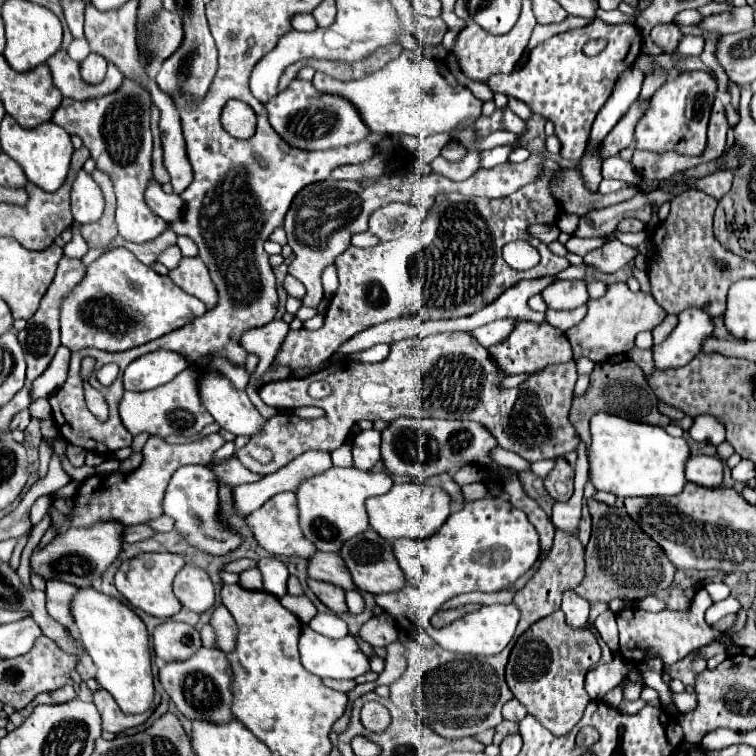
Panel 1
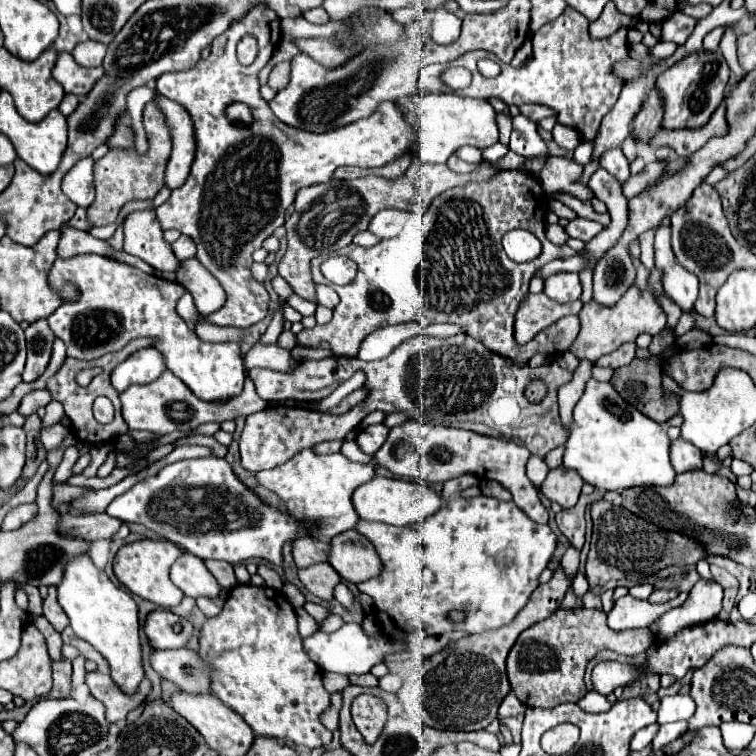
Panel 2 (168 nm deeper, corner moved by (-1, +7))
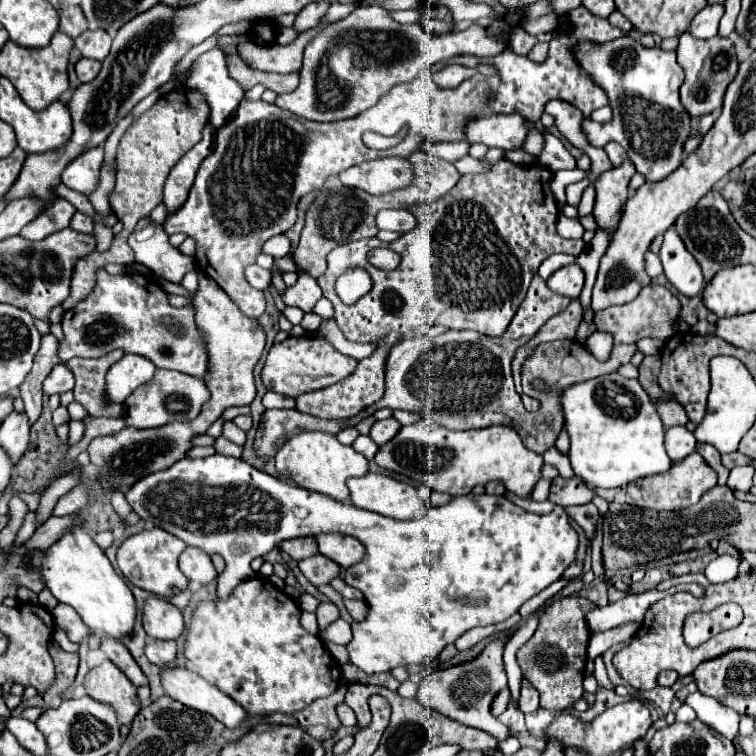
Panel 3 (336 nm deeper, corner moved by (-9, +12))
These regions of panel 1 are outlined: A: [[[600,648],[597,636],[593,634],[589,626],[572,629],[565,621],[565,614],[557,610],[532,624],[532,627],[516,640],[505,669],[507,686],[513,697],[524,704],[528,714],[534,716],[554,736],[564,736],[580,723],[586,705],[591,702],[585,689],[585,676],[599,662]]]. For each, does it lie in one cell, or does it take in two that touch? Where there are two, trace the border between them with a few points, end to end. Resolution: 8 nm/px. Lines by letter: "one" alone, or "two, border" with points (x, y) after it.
A: one

